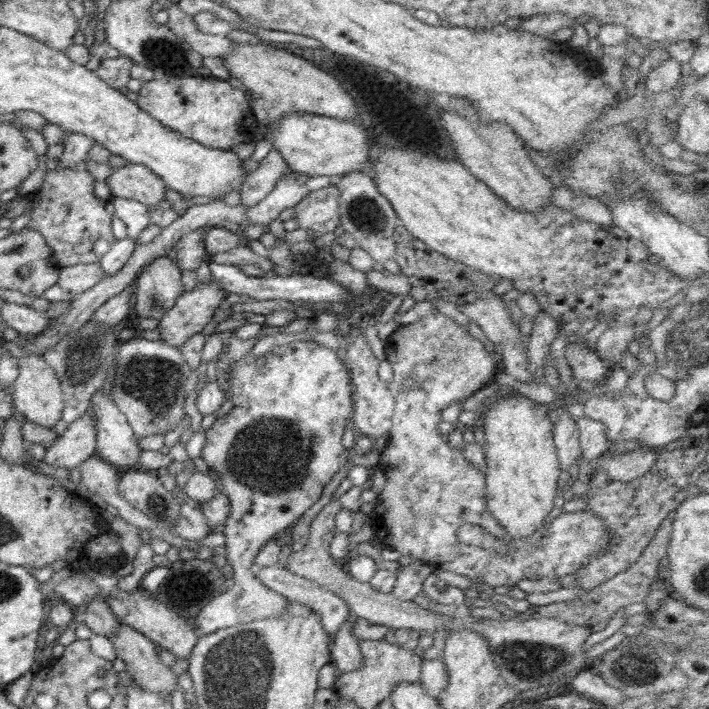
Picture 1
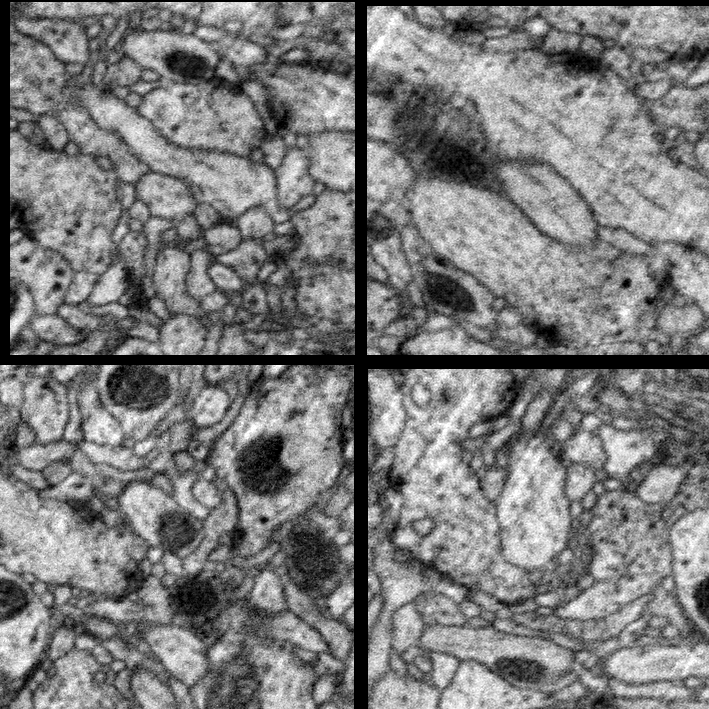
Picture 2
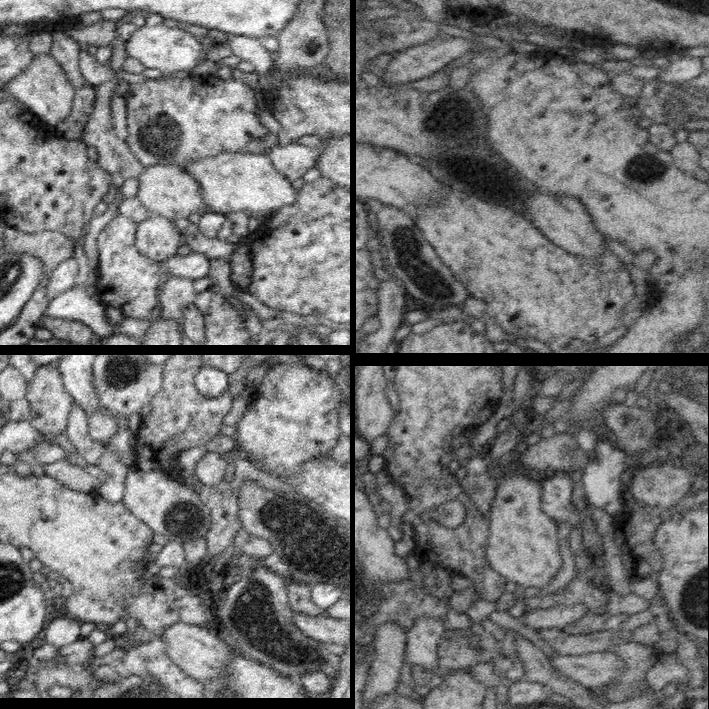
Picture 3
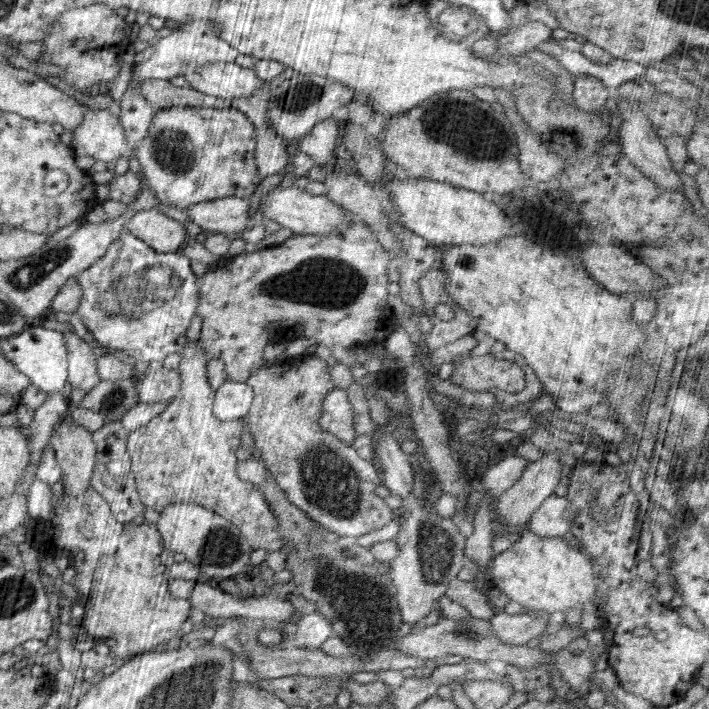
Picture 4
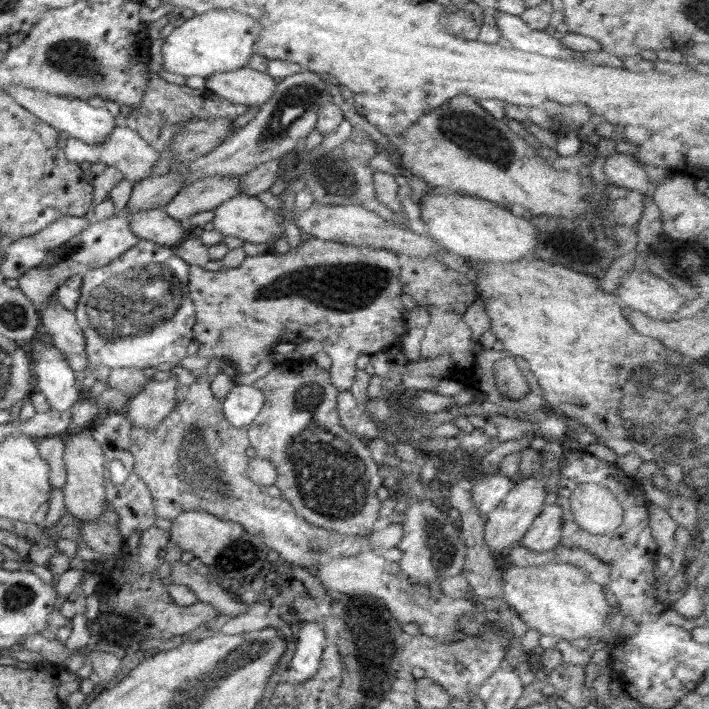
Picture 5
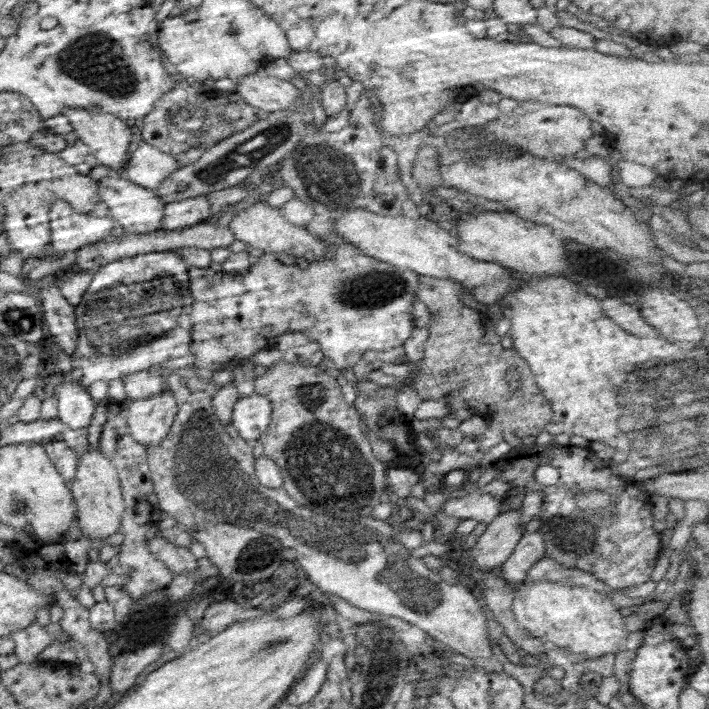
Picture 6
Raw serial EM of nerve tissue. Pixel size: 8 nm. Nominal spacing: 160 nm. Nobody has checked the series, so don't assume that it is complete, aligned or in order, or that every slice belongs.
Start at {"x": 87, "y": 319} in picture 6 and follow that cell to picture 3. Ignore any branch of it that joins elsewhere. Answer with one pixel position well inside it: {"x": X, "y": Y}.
{"x": 127, "y": 280}

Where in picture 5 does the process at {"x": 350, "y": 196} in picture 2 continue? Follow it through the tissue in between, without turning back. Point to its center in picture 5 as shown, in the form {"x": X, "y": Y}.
{"x": 347, "y": 298}

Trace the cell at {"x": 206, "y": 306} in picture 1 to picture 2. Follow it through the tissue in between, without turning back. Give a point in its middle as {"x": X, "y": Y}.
{"x": 181, "y": 338}

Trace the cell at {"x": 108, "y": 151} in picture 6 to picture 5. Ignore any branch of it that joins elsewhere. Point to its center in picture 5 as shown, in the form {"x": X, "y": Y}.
{"x": 92, "y": 125}

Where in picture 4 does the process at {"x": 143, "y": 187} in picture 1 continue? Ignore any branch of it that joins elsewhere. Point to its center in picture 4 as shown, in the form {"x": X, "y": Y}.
{"x": 223, "y": 215}

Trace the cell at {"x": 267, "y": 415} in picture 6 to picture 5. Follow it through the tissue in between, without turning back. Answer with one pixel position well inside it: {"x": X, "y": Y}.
{"x": 244, "y": 403}

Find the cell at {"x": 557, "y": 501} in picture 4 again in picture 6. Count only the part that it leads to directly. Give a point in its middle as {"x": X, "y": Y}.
{"x": 532, "y": 545}

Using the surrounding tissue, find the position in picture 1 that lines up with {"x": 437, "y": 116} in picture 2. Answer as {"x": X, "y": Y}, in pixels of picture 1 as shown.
{"x": 425, "y": 111}

